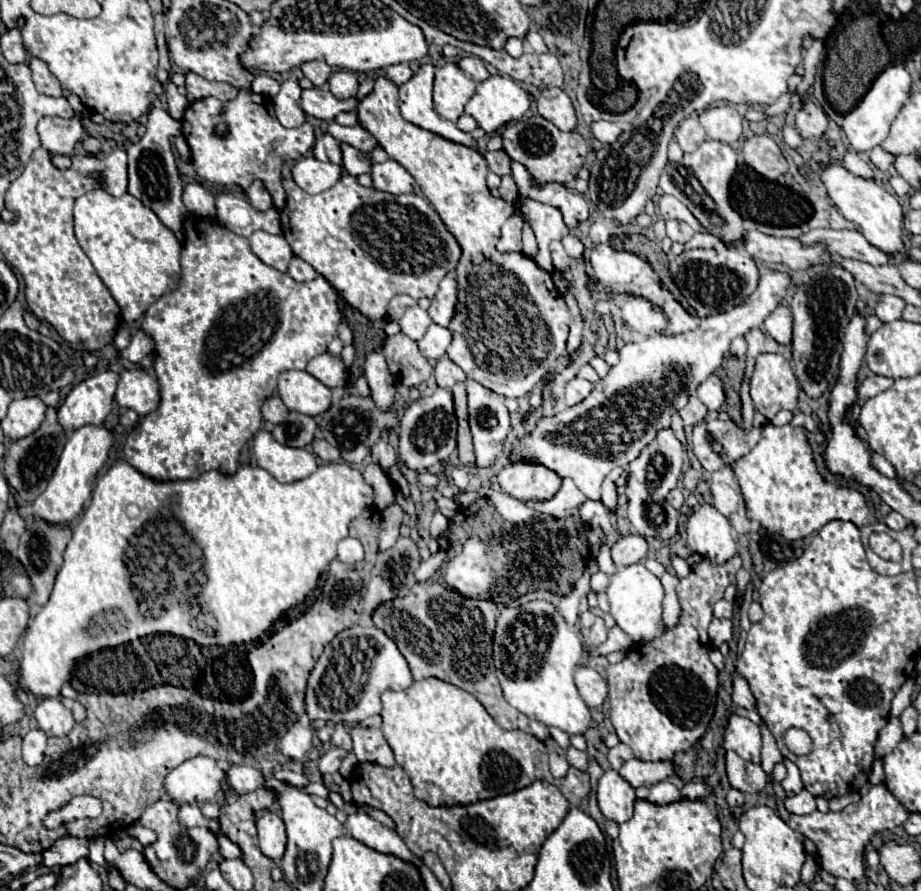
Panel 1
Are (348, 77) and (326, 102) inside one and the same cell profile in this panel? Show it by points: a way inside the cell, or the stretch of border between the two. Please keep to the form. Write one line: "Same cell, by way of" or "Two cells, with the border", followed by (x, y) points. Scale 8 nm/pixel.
Two cells, with the border (327, 86), (328, 89), (331, 91), (331, 94), (333, 94), (333, 96), (336, 96), (339, 100), (348, 100), (349, 98), (357, 97)

